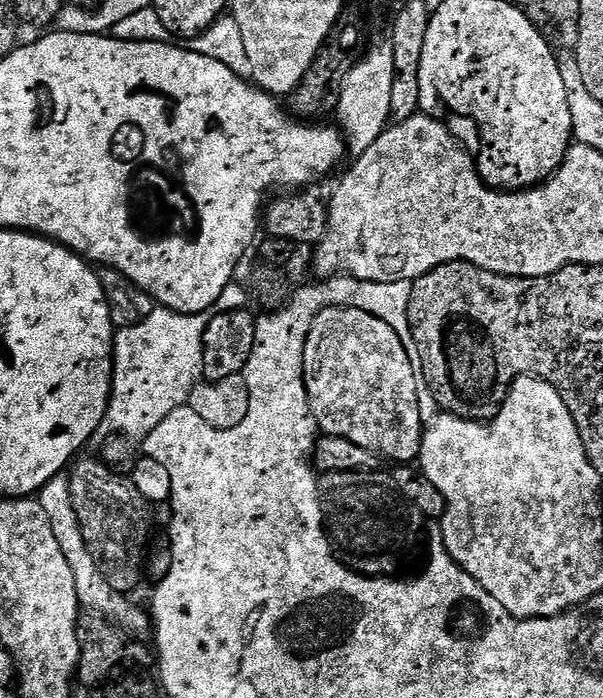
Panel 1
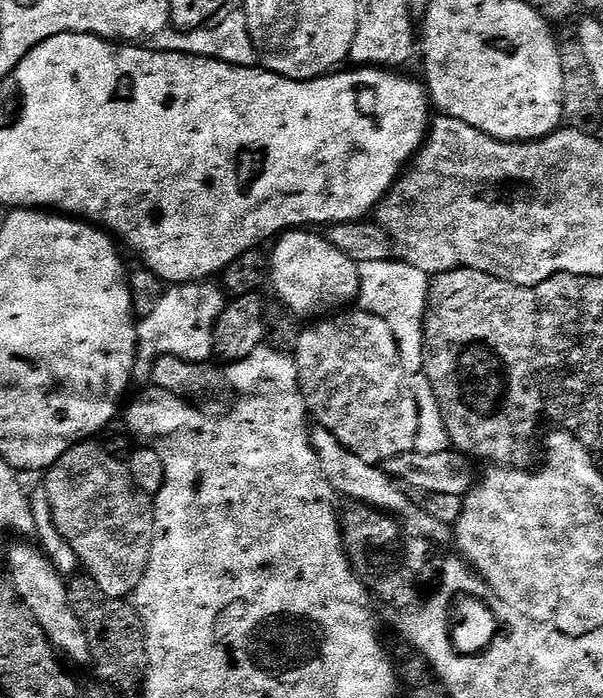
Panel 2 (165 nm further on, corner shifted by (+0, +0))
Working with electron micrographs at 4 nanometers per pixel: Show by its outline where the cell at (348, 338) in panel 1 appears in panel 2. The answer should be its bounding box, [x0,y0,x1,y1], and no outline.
[294,310,418,466]

